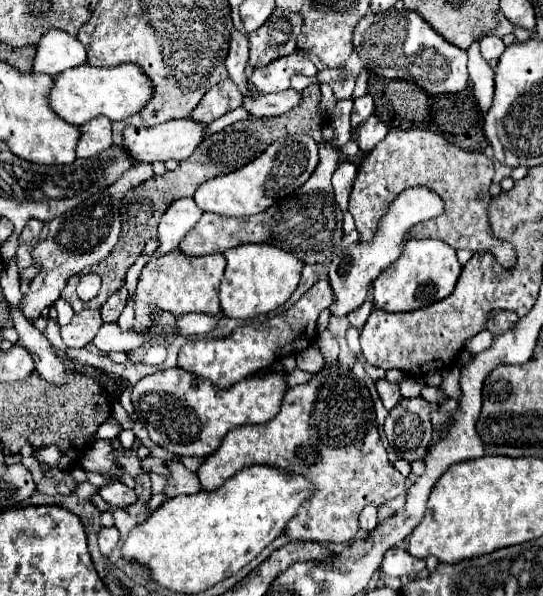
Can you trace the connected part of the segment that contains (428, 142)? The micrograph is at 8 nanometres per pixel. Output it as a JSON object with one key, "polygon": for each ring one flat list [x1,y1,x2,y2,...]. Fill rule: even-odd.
{"polygon":[[392,129,370,153,366,153,364,161,358,167,358,175,350,193,350,205,348,211,354,215,356,219,356,229,360,235,362,243,370,243,376,235,376,227,380,223,380,219,384,217,384,213,388,211,390,203,406,189,410,187,428,187,434,193,438,193,444,201,444,213,436,219,418,223,410,229,408,237,410,239,440,239,444,243,448,243,452,249,468,249,468,251,482,251,488,249,490,253,494,253,494,257,498,259,498,263,502,267,512,267,514,265,514,251,510,243,498,241,490,235,490,227,488,227,488,203,490,203,490,193,488,187,492,183,494,177,494,163,490,157,486,157,482,151,464,151,456,145,450,145,442,135,432,133,432,131,424,131,424,129]]}

